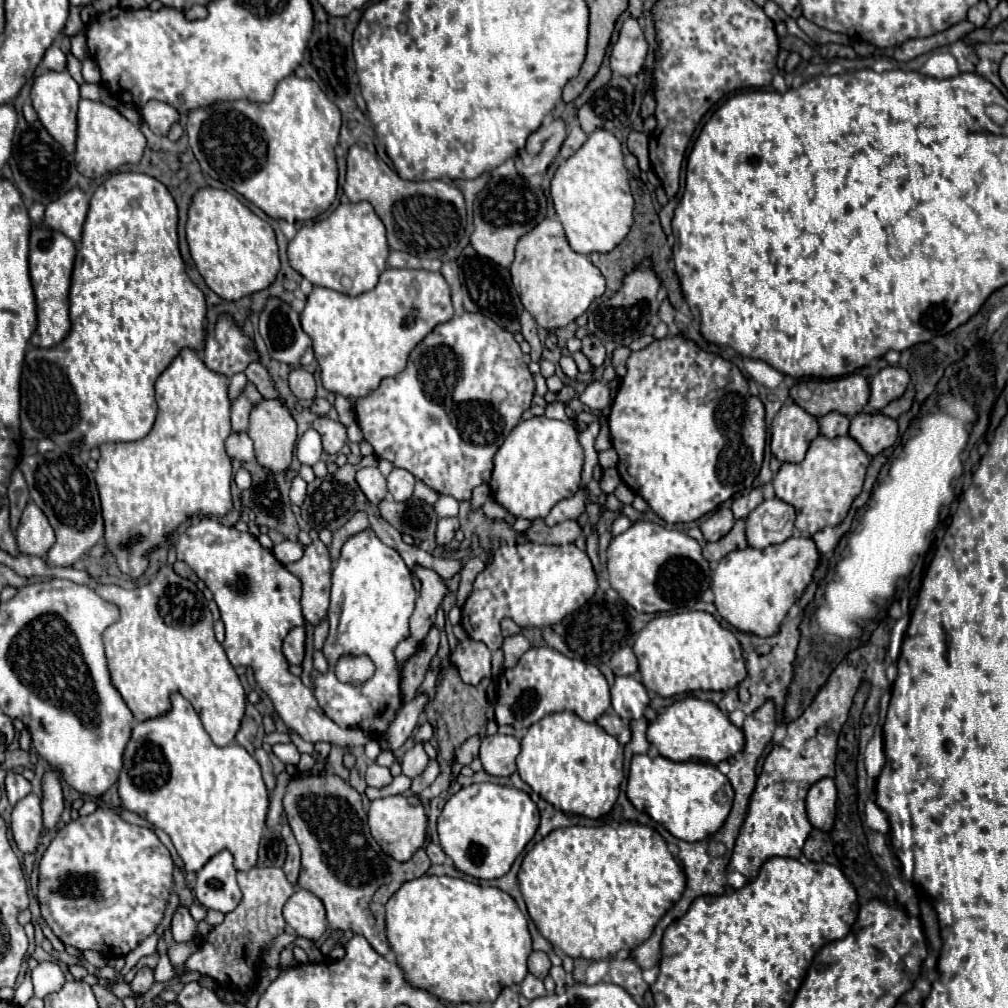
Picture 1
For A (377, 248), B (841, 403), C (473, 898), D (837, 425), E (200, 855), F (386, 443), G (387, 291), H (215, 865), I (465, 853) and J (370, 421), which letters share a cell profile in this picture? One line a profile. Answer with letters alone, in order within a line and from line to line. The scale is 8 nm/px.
A
B
C
D
E
F J
G
H
I

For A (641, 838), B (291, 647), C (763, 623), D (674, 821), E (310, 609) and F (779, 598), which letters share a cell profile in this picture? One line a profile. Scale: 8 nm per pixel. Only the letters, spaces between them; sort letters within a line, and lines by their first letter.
A
B
C F
D
E

